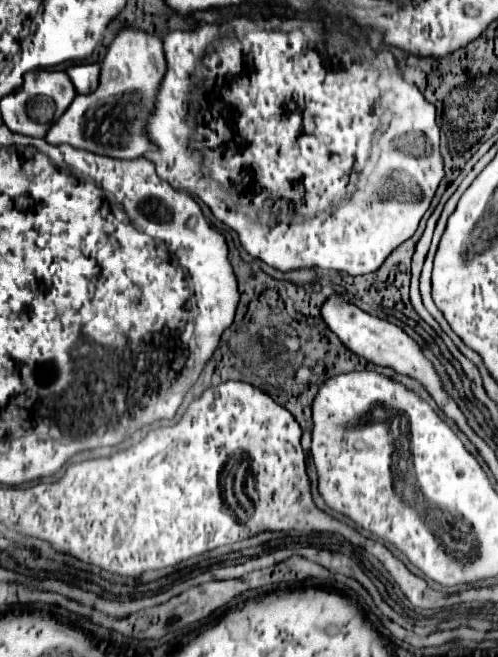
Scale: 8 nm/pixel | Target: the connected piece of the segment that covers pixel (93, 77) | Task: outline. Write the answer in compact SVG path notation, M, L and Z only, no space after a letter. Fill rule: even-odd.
M77 64L67 70L79 94L91 94L99 86L99 64Z

